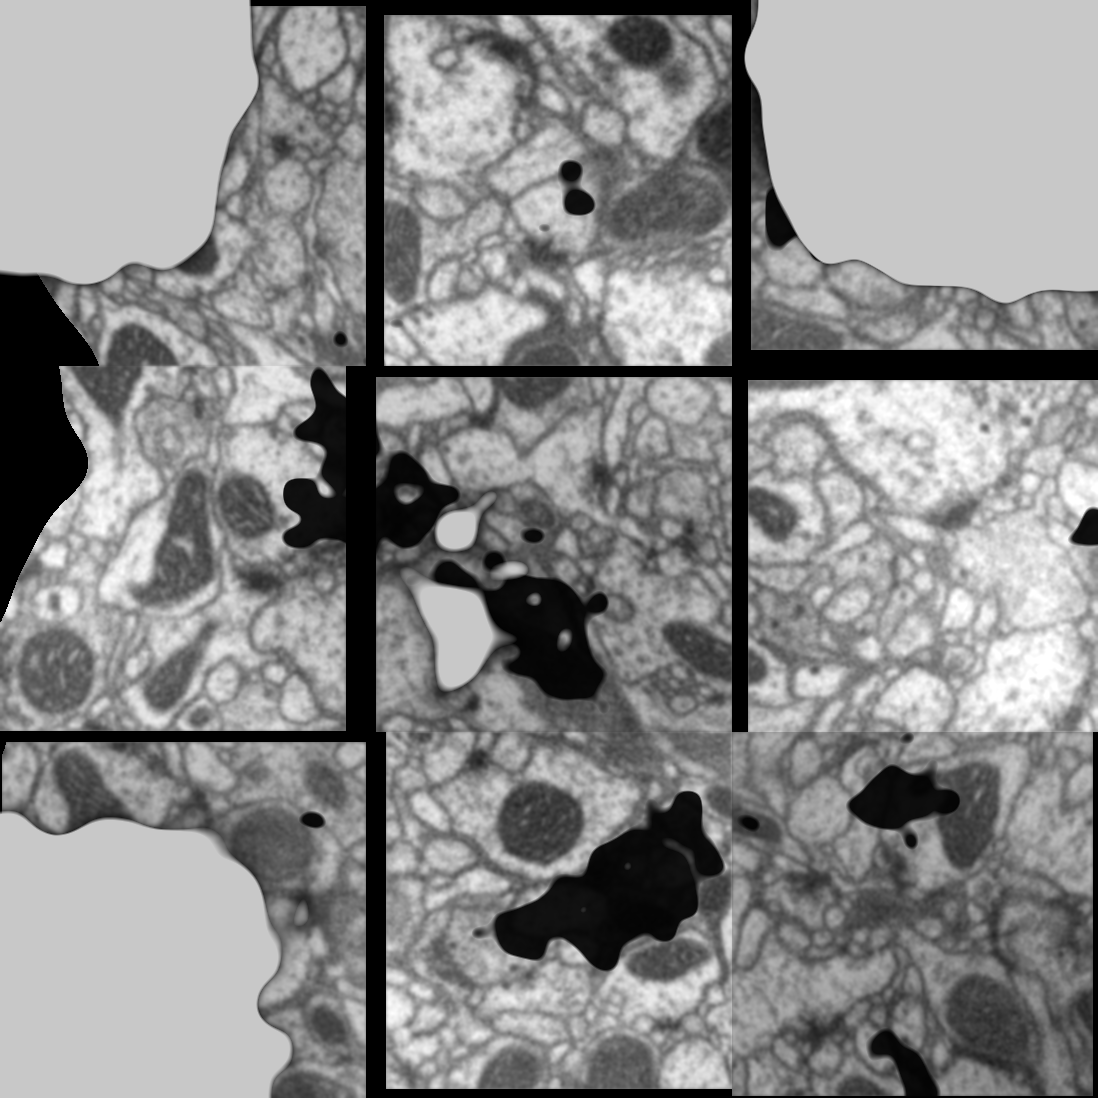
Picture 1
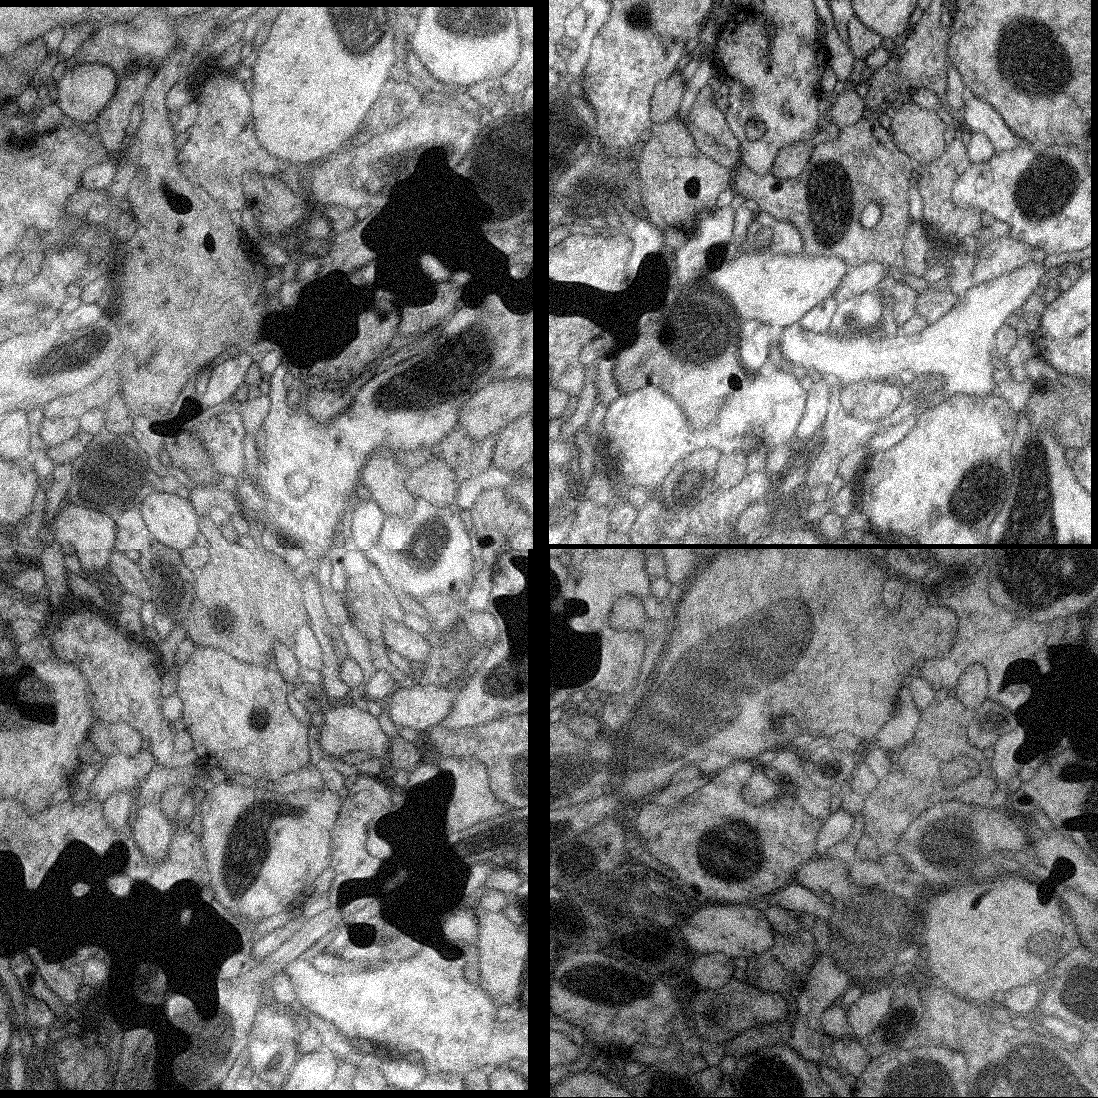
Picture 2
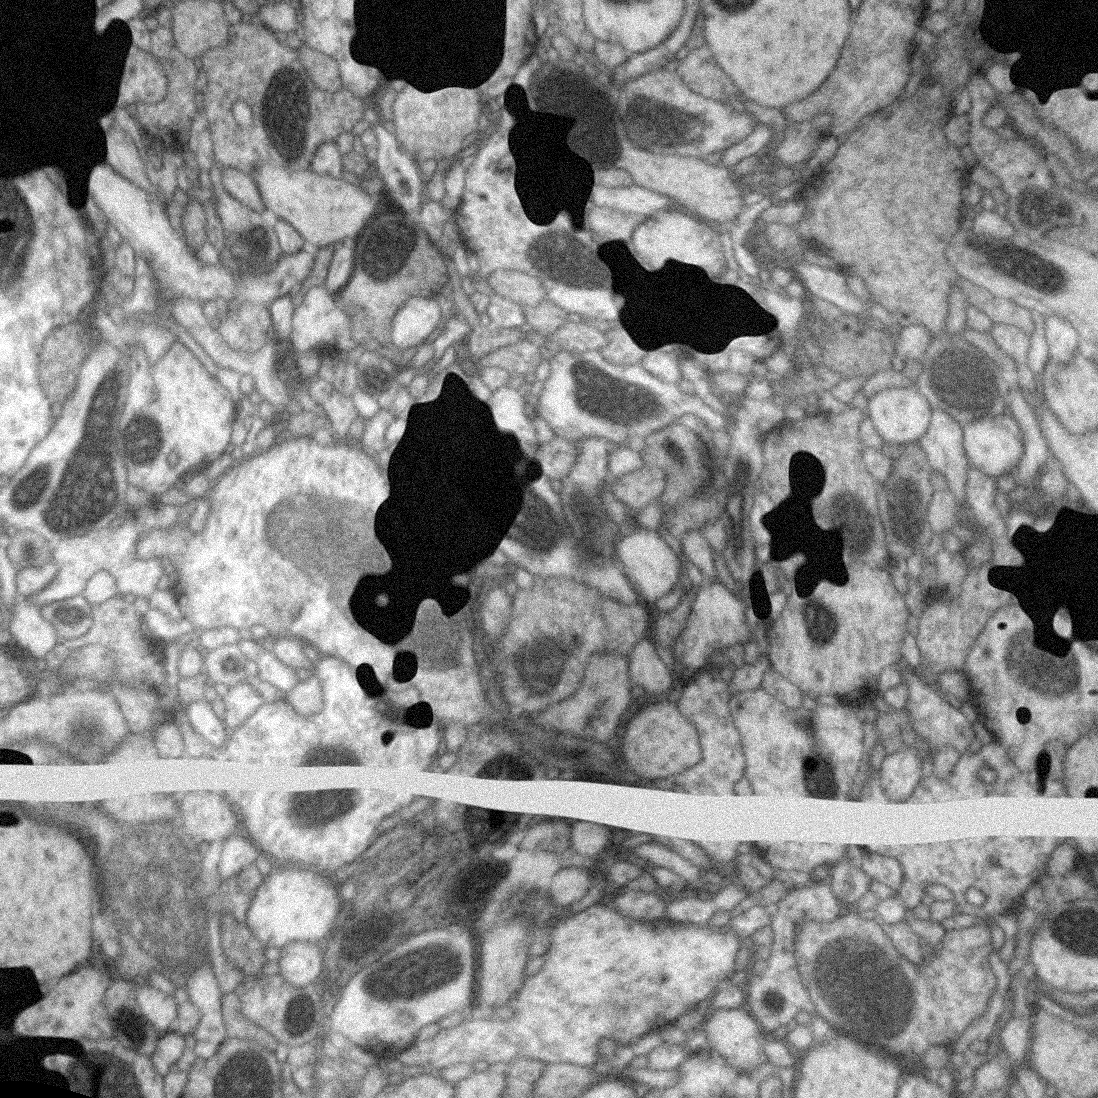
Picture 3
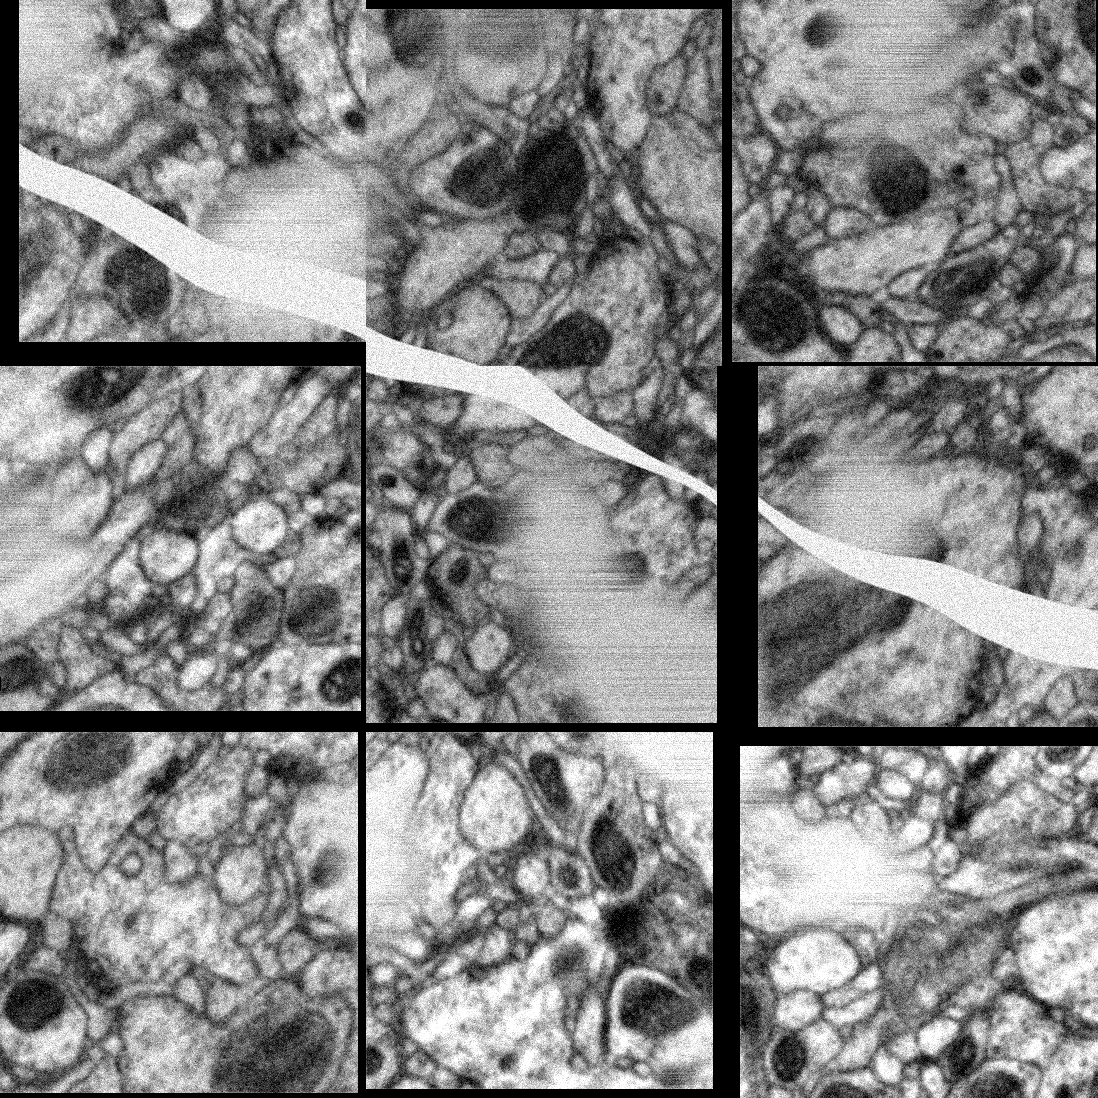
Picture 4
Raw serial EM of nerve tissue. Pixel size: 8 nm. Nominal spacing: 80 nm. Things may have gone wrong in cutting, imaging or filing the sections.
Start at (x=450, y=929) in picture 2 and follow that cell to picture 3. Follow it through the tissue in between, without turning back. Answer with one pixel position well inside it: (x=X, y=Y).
(x=570, y=884)

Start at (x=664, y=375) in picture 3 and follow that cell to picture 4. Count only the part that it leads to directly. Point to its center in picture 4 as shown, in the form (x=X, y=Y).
(x=460, y=475)

